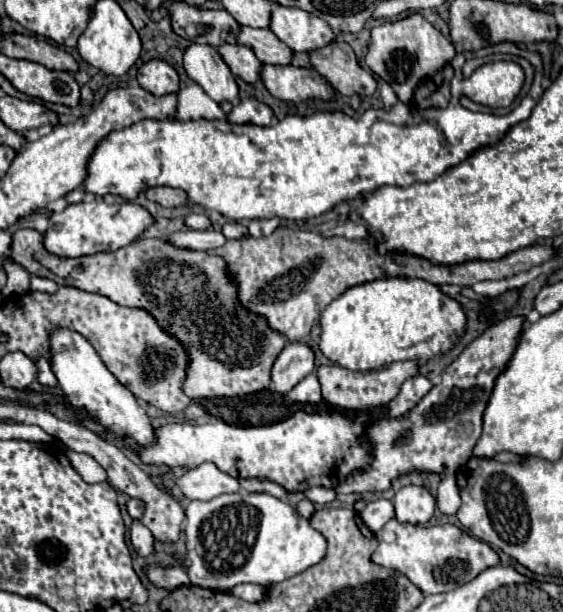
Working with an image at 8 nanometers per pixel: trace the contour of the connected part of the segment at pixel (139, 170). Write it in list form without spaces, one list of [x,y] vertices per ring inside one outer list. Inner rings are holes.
[[[499,43],[487,49],[481,49],[481,57],[495,53],[511,53],[527,59],[535,65],[535,81],[527,97],[511,111],[509,115],[485,115],[465,109],[463,105],[449,105],[447,109],[427,109],[415,111],[405,103],[395,103],[391,111],[369,109],[365,115],[355,121],[343,113],[315,113],[309,117],[285,117],[273,127],[259,125],[233,125],[227,121],[171,121],[171,119],[143,119],[135,125],[125,127],[123,131],[113,131],[109,137],[99,141],[95,147],[89,165],[87,177],[83,181],[83,189],[103,197],[103,195],[119,195],[127,201],[135,201],[139,193],[149,187],[177,187],[183,189],[191,203],[199,203],[205,209],[215,209],[227,219],[311,219],[325,211],[329,211],[335,203],[343,199],[353,199],[361,193],[375,191],[383,185],[411,185],[415,181],[431,181],[441,175],[445,169],[461,163],[479,147],[497,143],[507,129],[515,123],[525,121],[531,115],[531,109],[539,101],[543,93],[541,77],[543,67],[537,53],[521,51],[513,43]]]

